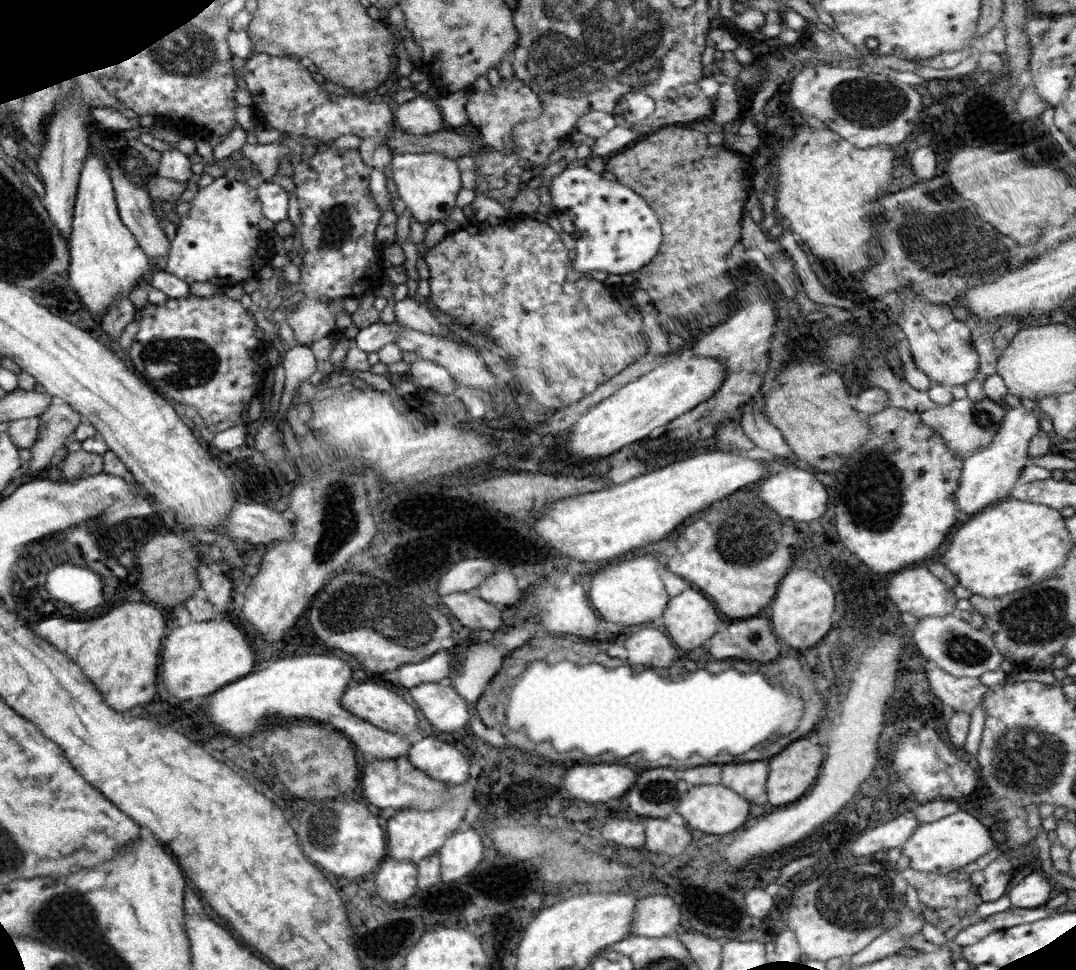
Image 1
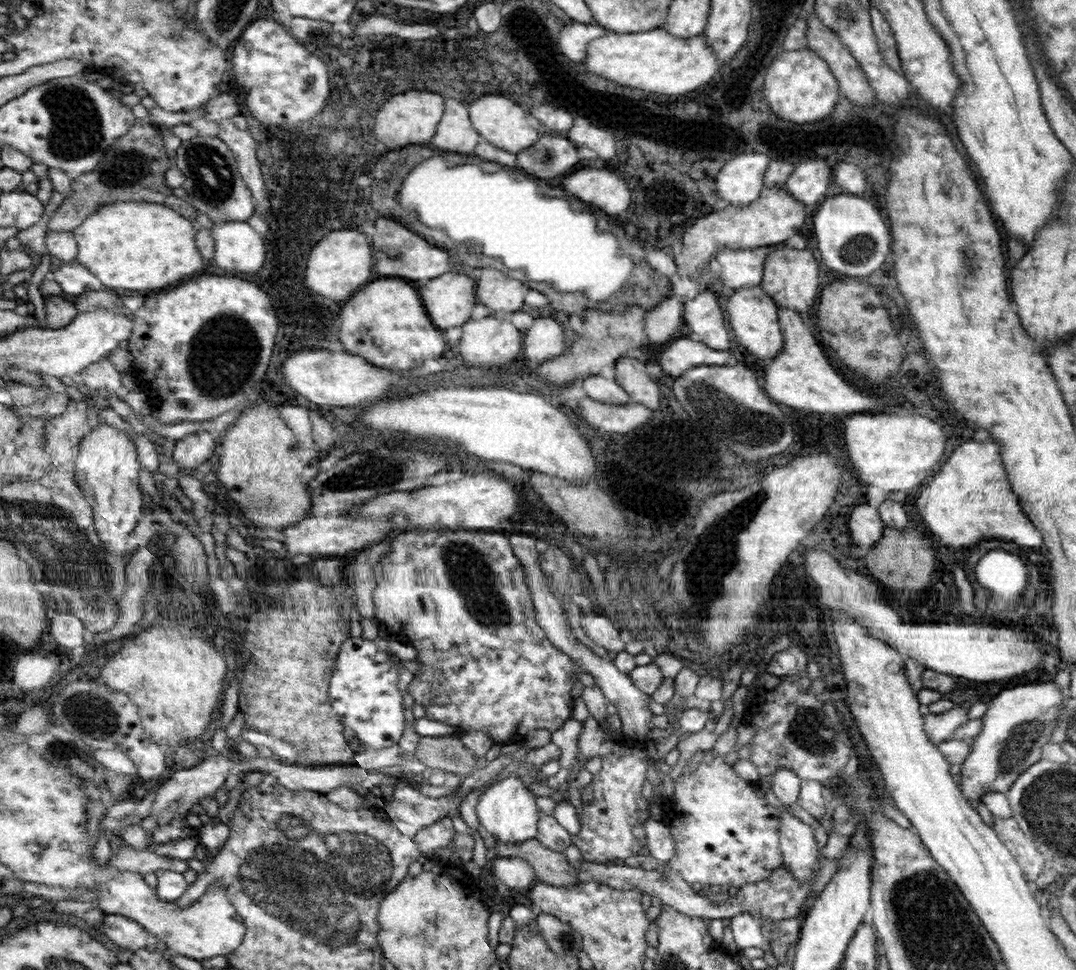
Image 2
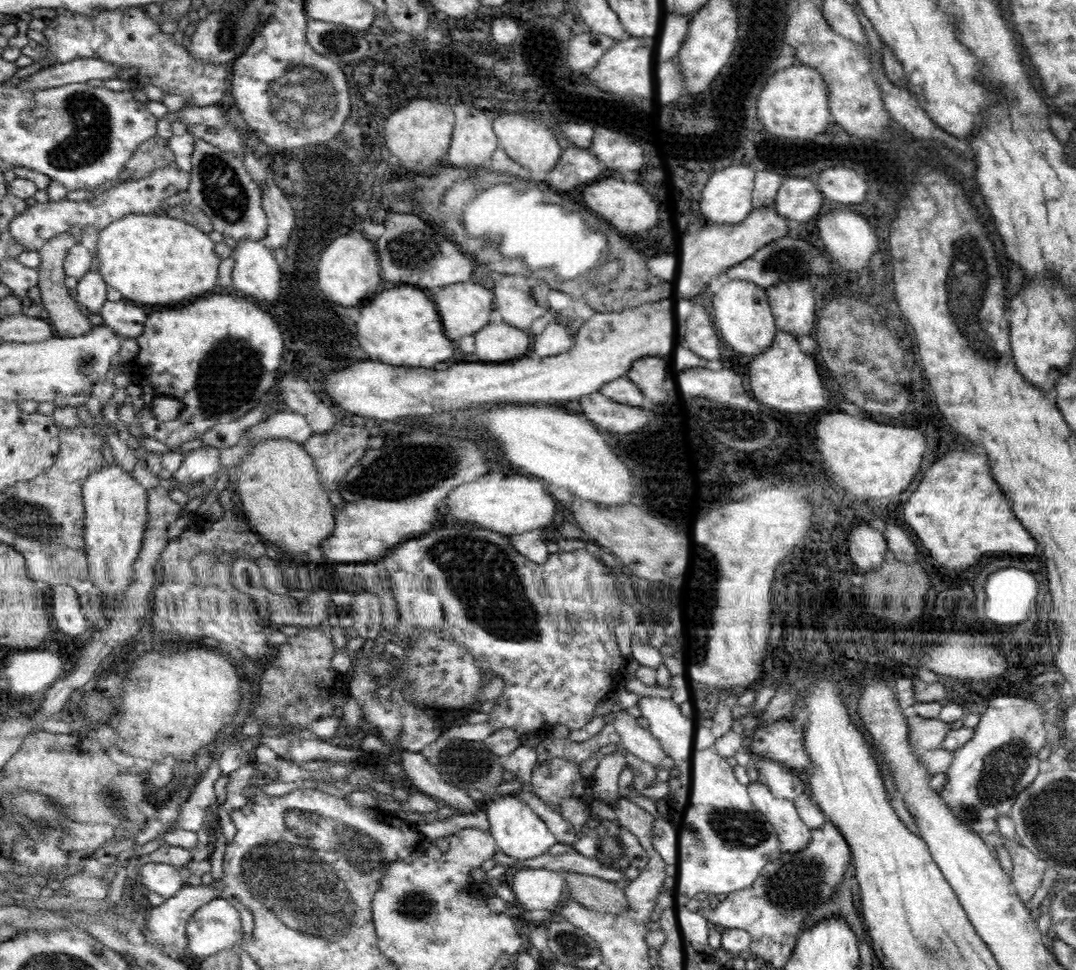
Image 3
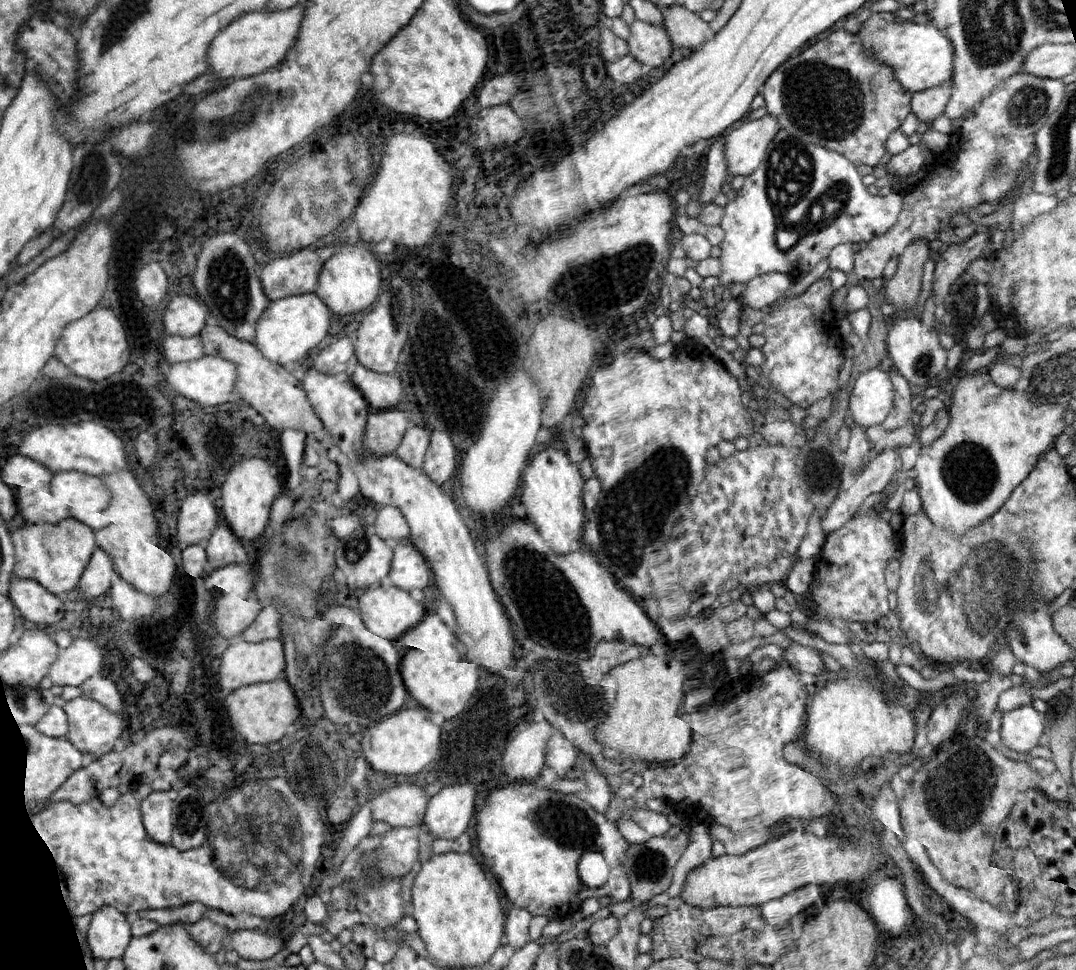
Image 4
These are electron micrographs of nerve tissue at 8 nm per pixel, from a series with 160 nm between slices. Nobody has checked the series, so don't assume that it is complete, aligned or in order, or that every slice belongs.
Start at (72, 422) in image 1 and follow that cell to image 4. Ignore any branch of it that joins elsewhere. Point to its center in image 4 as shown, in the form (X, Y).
(651, 44)

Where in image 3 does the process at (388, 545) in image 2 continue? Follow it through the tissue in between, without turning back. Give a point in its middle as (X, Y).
(368, 609)

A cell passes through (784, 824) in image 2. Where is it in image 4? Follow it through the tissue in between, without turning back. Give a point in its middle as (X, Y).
(745, 147)

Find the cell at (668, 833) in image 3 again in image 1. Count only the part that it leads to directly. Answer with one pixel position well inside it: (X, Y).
(274, 201)

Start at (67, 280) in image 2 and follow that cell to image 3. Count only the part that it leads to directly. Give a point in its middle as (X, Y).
(92, 289)

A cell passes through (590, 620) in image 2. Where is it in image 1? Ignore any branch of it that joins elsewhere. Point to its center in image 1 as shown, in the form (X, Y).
(424, 374)

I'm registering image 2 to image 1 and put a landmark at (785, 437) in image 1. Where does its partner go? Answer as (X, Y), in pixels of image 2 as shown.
(287, 427)

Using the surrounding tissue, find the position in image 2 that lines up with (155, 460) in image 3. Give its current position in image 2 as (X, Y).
(147, 454)

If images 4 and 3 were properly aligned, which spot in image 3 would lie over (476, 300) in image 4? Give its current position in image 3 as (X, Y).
(712, 491)

